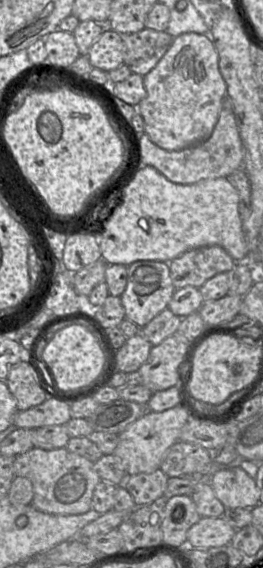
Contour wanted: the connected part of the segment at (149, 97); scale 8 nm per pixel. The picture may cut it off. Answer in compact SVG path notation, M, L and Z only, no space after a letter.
M194 32L174 37L166 53L156 66L143 76L146 96L137 106L145 125L145 134L158 147L167 151L179 151L207 140L218 121L224 99L226 83L219 70L219 55L209 34Z

